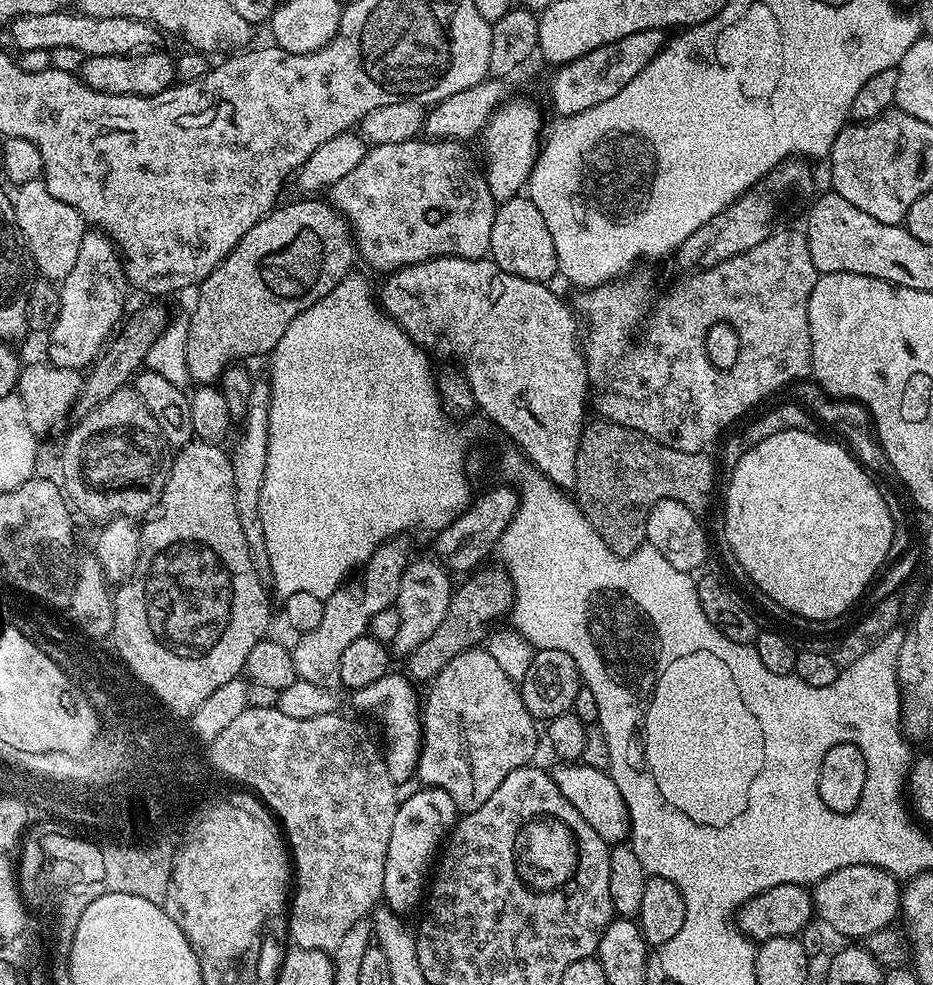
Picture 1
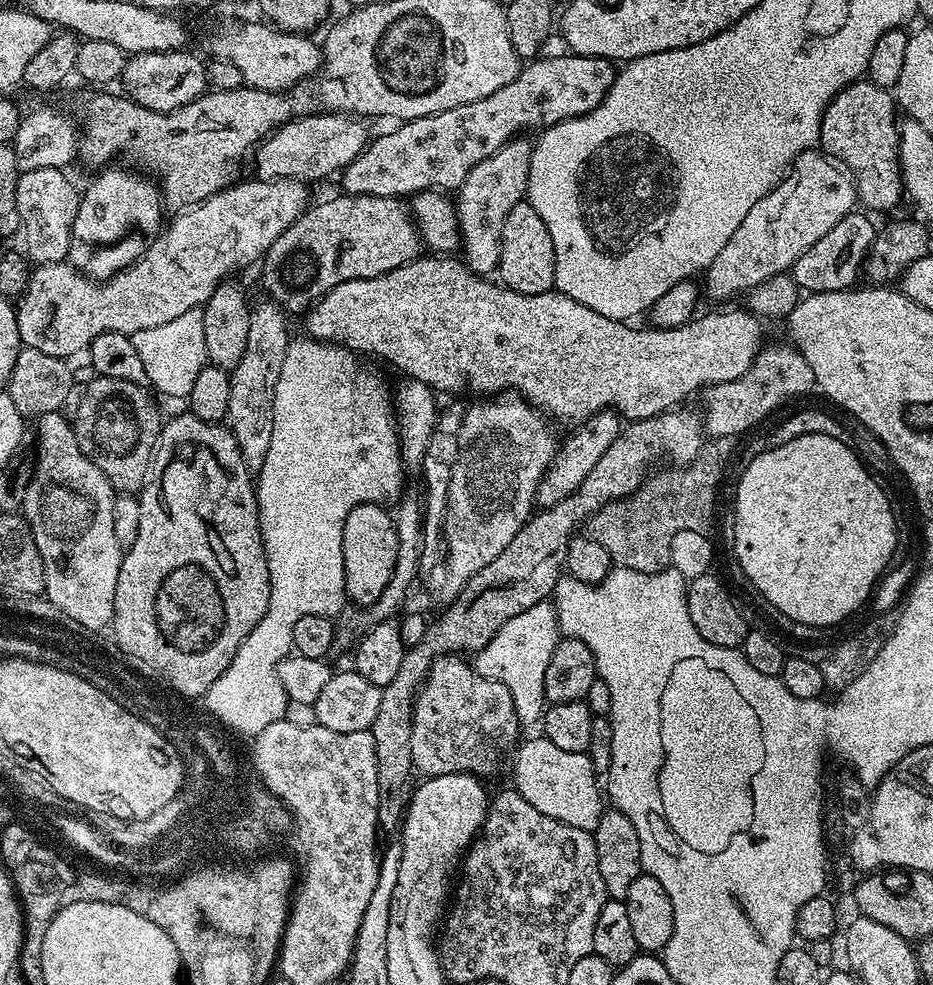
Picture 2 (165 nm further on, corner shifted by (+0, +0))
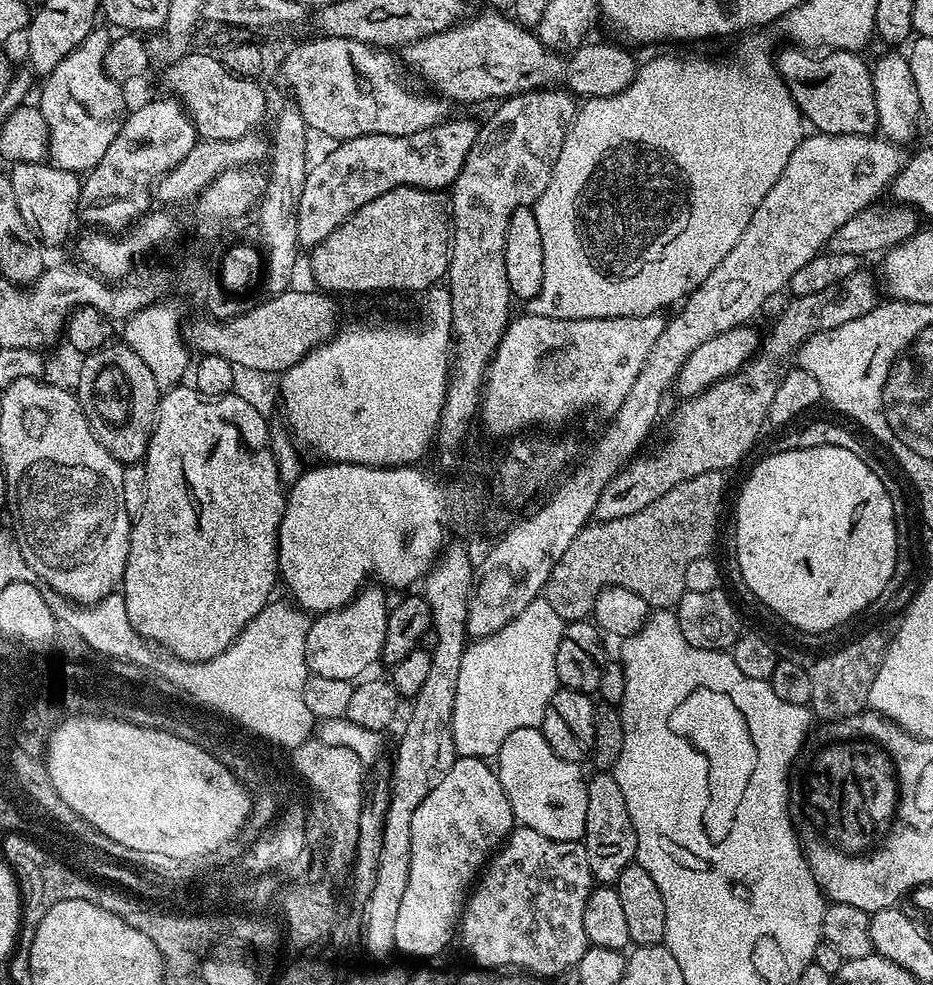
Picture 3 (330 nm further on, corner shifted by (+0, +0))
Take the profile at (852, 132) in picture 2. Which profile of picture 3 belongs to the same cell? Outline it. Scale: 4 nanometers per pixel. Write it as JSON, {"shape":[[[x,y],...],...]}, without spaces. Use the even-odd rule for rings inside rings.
{"shape":[[[828,50],[823,54],[816,54],[811,60],[803,56],[803,51],[784,52],[775,57],[776,71],[779,72],[784,83],[788,85],[790,94],[794,98],[800,115],[809,125],[813,124],[816,132],[825,132],[831,136],[870,136],[877,131],[878,106],[874,102],[874,82],[869,61],[863,60],[860,52],[842,52]]]}

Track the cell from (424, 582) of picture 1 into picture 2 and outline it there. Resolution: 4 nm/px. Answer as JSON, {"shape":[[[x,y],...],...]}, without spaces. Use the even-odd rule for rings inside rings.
{"shape":[[[508,390],[476,403],[480,404],[470,405],[460,420],[460,433],[456,436],[456,461],[453,459],[450,464],[452,473],[444,515],[446,551],[431,569],[433,572],[428,578],[428,592],[440,606],[451,604],[454,598],[458,598],[462,586],[466,586],[466,582],[470,582],[482,566],[494,562],[494,558],[510,546],[514,534],[518,534],[529,516],[533,515],[538,482],[558,451],[558,436],[556,440],[552,433],[553,425],[539,408],[532,407],[523,396]]]}

